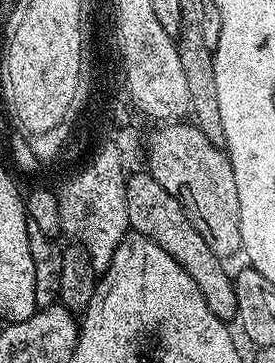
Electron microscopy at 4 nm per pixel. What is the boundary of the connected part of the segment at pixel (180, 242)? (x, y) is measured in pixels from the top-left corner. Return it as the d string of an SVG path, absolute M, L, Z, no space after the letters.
M141 169L135 175L131 174L126 180L126 212L130 222L130 231L150 239L168 257L172 257L196 281L196 289L204 293L204 301L208 301L208 309L216 313L223 321L230 321L237 316L236 293L231 272L226 272L223 260L212 253L210 242L205 234L196 226L177 195L168 193L160 181L150 176L149 170Z

